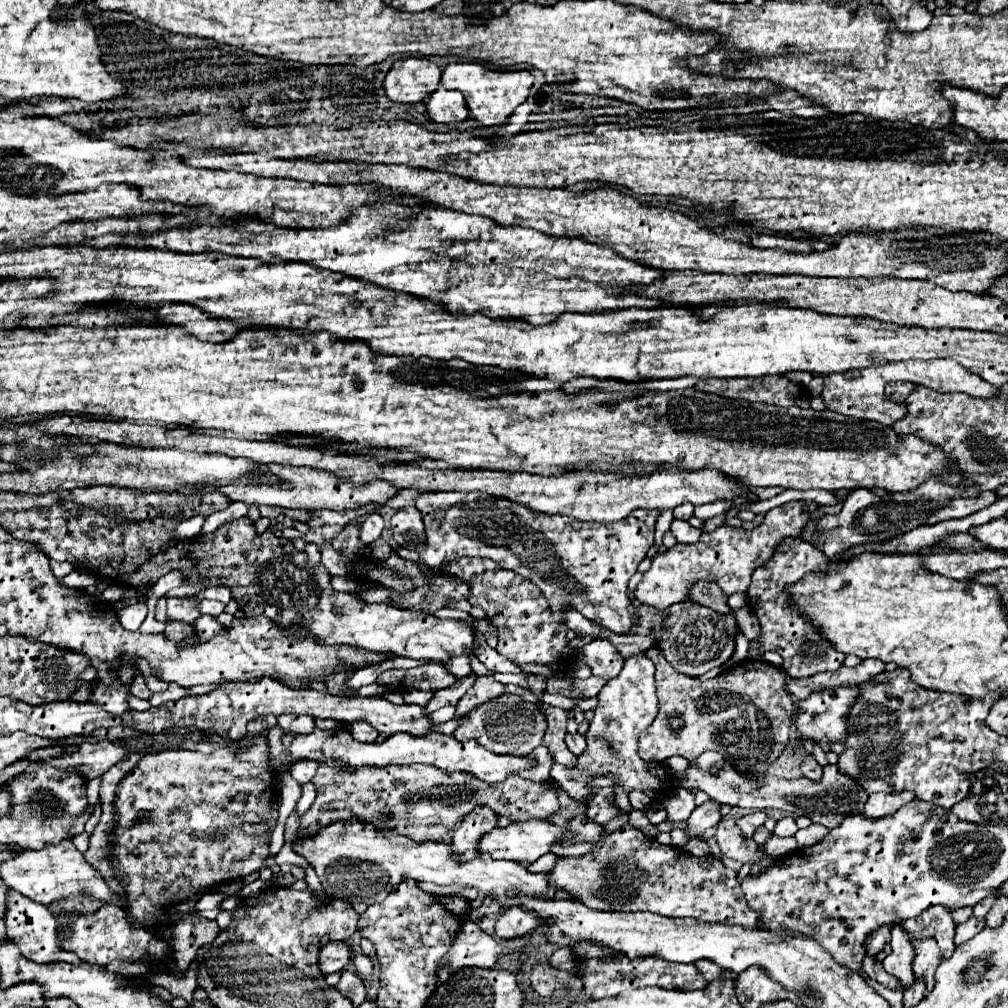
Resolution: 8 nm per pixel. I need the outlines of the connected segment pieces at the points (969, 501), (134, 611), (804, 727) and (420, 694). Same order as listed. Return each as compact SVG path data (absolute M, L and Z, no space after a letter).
M983 491L977 497L955 497L947 507L939 509L937 513L933 513L929 517L929 525L931 523L945 521L945 519L961 519L961 517L967 517L967 515L971 515L975 511L981 511L981 509L989 507L997 499L999 497L997 497L995 491Z
M135 603L135 605L127 605L127 607L117 609L119 623L121 623L127 631L137 631L139 625L143 623L145 615L147 615L145 603Z
M837 687L825 689L821 693L813 693L805 701L799 701L797 713L797 731L801 739L817 739L823 741L823 749L829 751L829 741L843 741L847 733L847 715L857 697L857 687Z
M409 688L403 691L403 698L406 704L427 705L431 695L427 697L427 691Z

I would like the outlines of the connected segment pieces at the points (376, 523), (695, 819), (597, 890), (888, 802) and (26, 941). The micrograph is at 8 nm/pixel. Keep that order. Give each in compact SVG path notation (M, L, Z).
M369 513L365 519L367 521L363 521L363 527L361 527L361 541L365 545L369 545L375 539L379 539L379 535L383 531L383 517L379 513Z
M707 801L707 803L695 807L691 817L685 821L687 823L685 835L687 837L699 837L705 829L715 827L721 821L721 815L717 809L719 809L719 803L715 803L715 801Z
M623 825L621 829L609 833L601 843L595 845L593 851L589 851L583 857L559 857L559 863L549 871L551 873L551 881L553 881L553 889L565 889L567 893L573 893L573 897L581 899L585 905L589 905L591 909L599 909L599 911L651 911L657 915L665 915L665 917L693 917L699 921L717 921L717 923L725 923L725 925L741 925L741 927L759 927L757 925L757 913L751 913L751 909L747 907L747 901L741 893L741 885L737 883L737 873L727 869L717 857L709 855L709 857L691 857L687 855L683 849L671 847L671 845L661 845L657 843L653 837L643 835L639 829L631 827L631 825Z
M905 791L905 793L873 793L873 795L869 795L869 799L865 803L863 815L867 819L881 819L881 817L893 815L909 801L913 801L913 793L909 793L909 791Z
M9 889L7 891L7 905L5 905L5 929L7 929L7 937L19 945L21 953L25 953L25 957L29 957L31 961L37 963L47 963L47 961L63 961L73 965L83 963L77 955L73 955L71 951L61 951L57 945L57 923L53 913L49 913L47 905L39 905L35 901L31 901L29 897Z

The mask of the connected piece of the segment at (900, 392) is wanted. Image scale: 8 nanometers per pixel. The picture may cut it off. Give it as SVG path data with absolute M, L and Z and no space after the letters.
M889 383L885 387L885 397L889 397L889 401L903 403L913 393L913 389L915 389L913 383Z

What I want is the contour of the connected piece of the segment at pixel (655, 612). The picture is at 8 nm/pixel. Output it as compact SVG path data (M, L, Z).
M691 599L675 603L667 609L651 605L637 607L637 623L627 635L649 635L663 651L665 659L685 675L705 675L713 667L721 667L733 653L733 639L737 633L737 621L733 615L721 615L709 607L697 605Z

